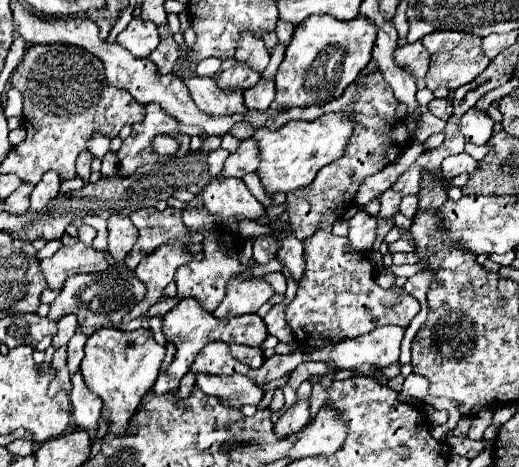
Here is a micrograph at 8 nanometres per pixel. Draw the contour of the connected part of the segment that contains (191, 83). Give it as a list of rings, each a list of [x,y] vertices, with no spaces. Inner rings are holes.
[[[185,77],[185,85],[197,107],[207,115],[245,115],[247,111],[243,103],[243,91],[225,91],[217,87],[213,77]]]

